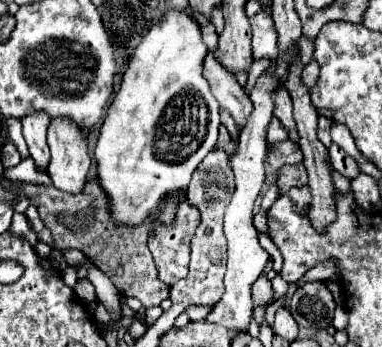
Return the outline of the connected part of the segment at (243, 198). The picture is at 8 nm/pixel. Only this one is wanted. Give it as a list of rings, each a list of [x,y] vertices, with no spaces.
[[[261,75],[253,93],[249,95],[253,99],[255,109],[253,109],[245,129],[241,129],[241,133],[239,133],[241,143],[239,143],[235,157],[231,159],[231,167],[235,173],[235,193],[233,193],[233,199],[225,211],[225,237],[229,243],[225,295],[213,307],[213,311],[205,317],[205,321],[209,321],[209,323],[219,323],[233,331],[247,331],[249,321],[251,321],[251,311],[253,311],[251,285],[263,273],[263,267],[269,261],[269,253],[257,241],[257,229],[253,225],[253,205],[261,191],[263,179],[265,179],[265,155],[267,155],[265,135],[267,135],[267,125],[273,117],[273,101],[269,97],[269,89],[273,89],[273,85],[277,85],[277,81],[269,81],[269,77]]]

